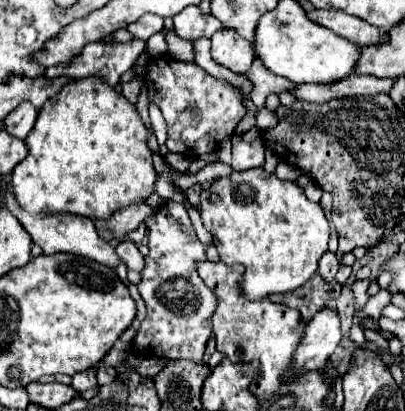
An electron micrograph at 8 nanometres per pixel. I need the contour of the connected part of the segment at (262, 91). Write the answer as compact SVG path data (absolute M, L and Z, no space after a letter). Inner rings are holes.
M255 58L255 66L251 66L251 70L247 74L243 74L251 84L253 84L253 90L249 94L249 98L253 100L255 108L263 108L265 106L265 98L269 94L281 94L285 90L291 90L295 88L295 84L279 74L273 74L259 58Z

